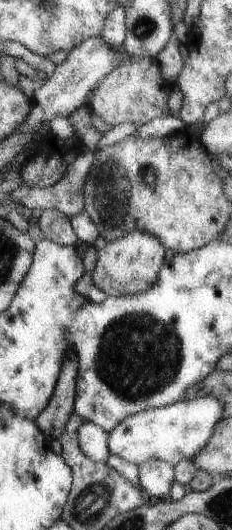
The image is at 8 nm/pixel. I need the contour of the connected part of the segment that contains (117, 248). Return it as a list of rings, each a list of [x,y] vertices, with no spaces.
[[[129,231],[115,241],[105,242],[99,251],[95,250],[95,266],[91,271],[91,279],[107,296],[145,293],[155,283],[155,275],[163,265],[163,257],[165,249],[155,237],[143,231]]]

